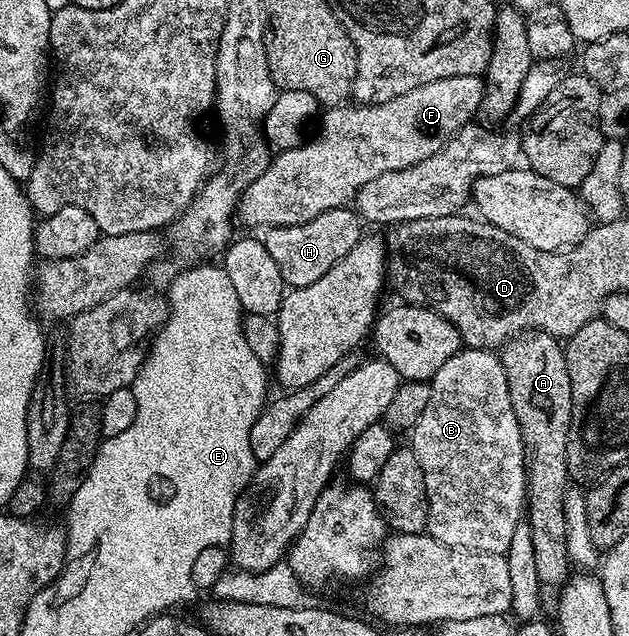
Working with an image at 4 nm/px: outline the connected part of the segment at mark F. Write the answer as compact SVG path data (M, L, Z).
M477 75L441 77L417 89L409 89L409 93L401 93L401 97L393 97L393 101L340 105L324 110L323 128L316 139L308 138L300 146L278 152L268 162L266 169L243 190L243 197L237 208L238 222L248 223L251 227L263 227L262 229L288 227L313 221L313 217L334 207L348 206L369 181L381 177L383 173L409 169L433 157L433 153L443 150L466 123L478 116L483 100L483 85L484 80Z

